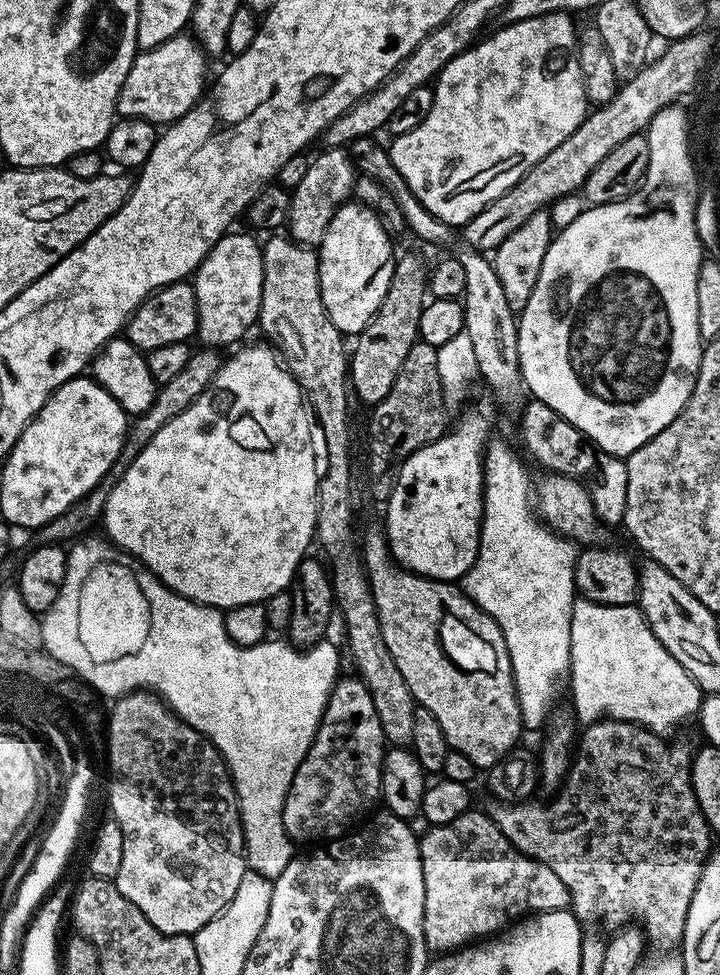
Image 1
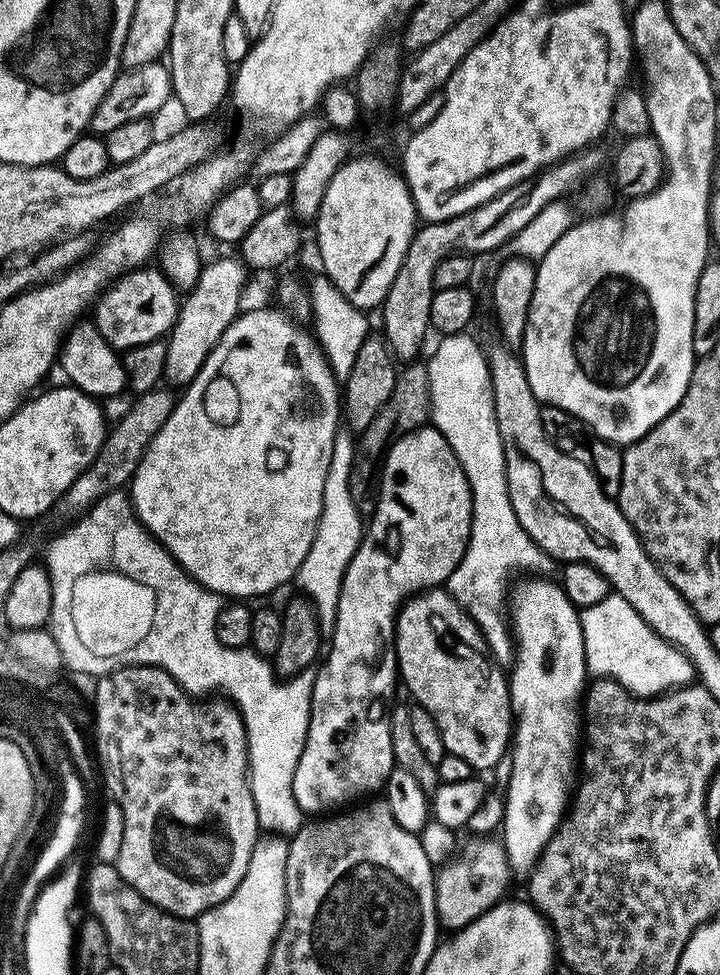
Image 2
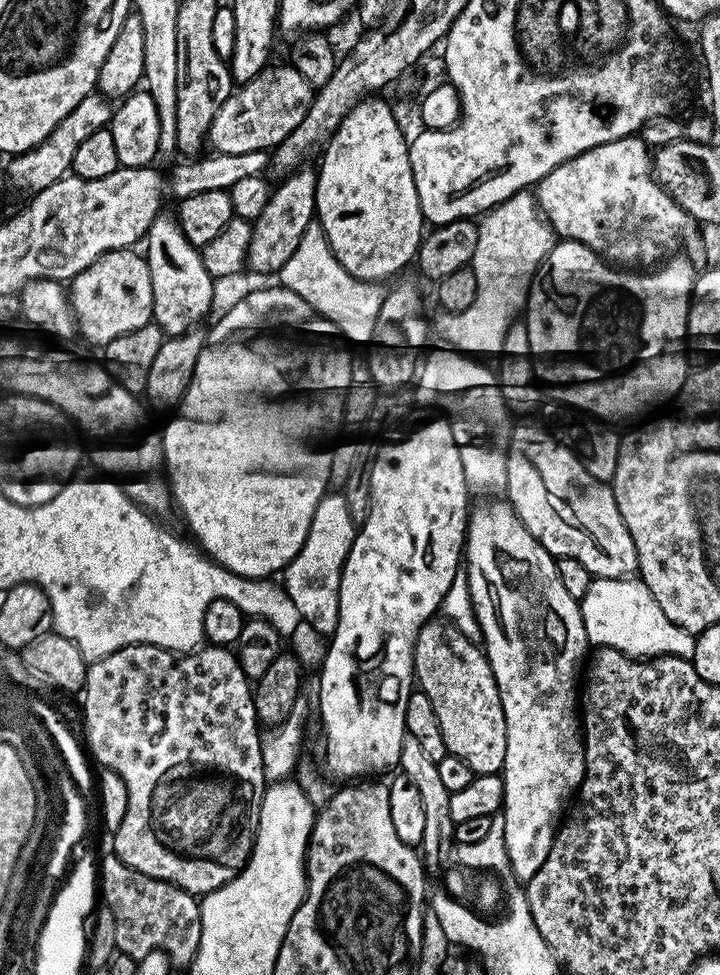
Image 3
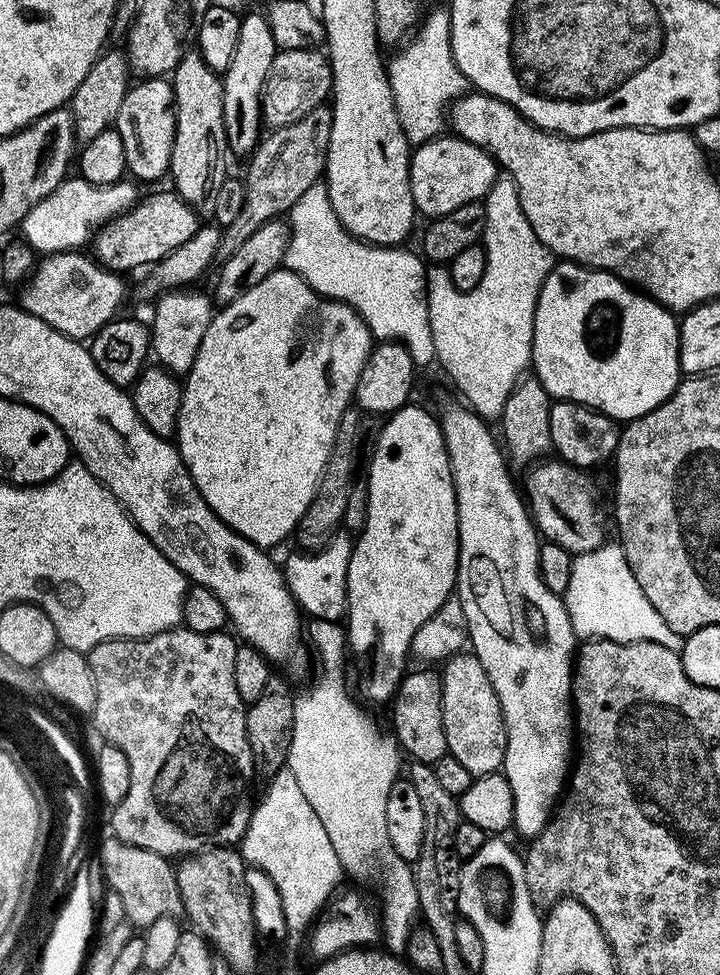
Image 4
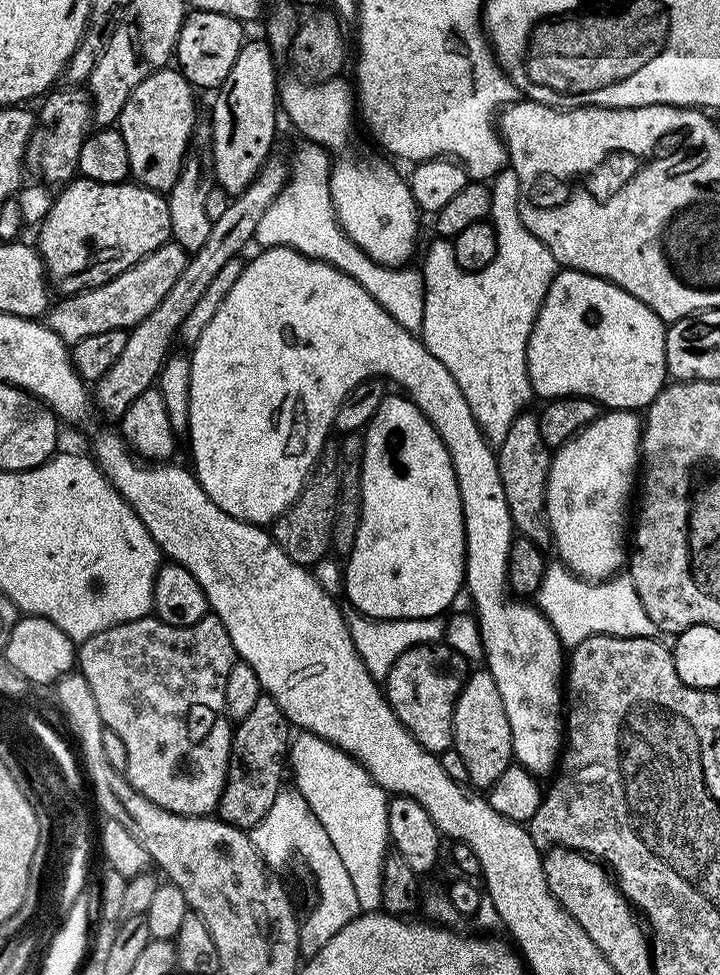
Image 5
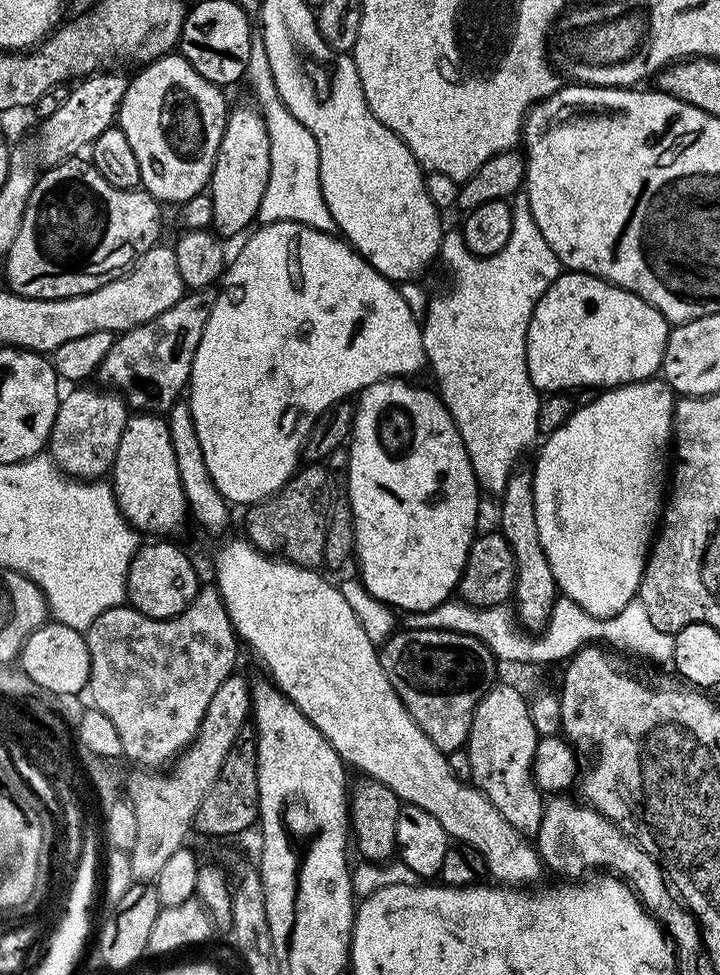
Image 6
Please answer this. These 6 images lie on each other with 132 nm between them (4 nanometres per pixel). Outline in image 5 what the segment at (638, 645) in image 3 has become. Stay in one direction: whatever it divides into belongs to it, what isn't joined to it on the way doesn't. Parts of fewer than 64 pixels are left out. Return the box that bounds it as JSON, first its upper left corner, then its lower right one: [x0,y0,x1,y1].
[534,563,661,650]

